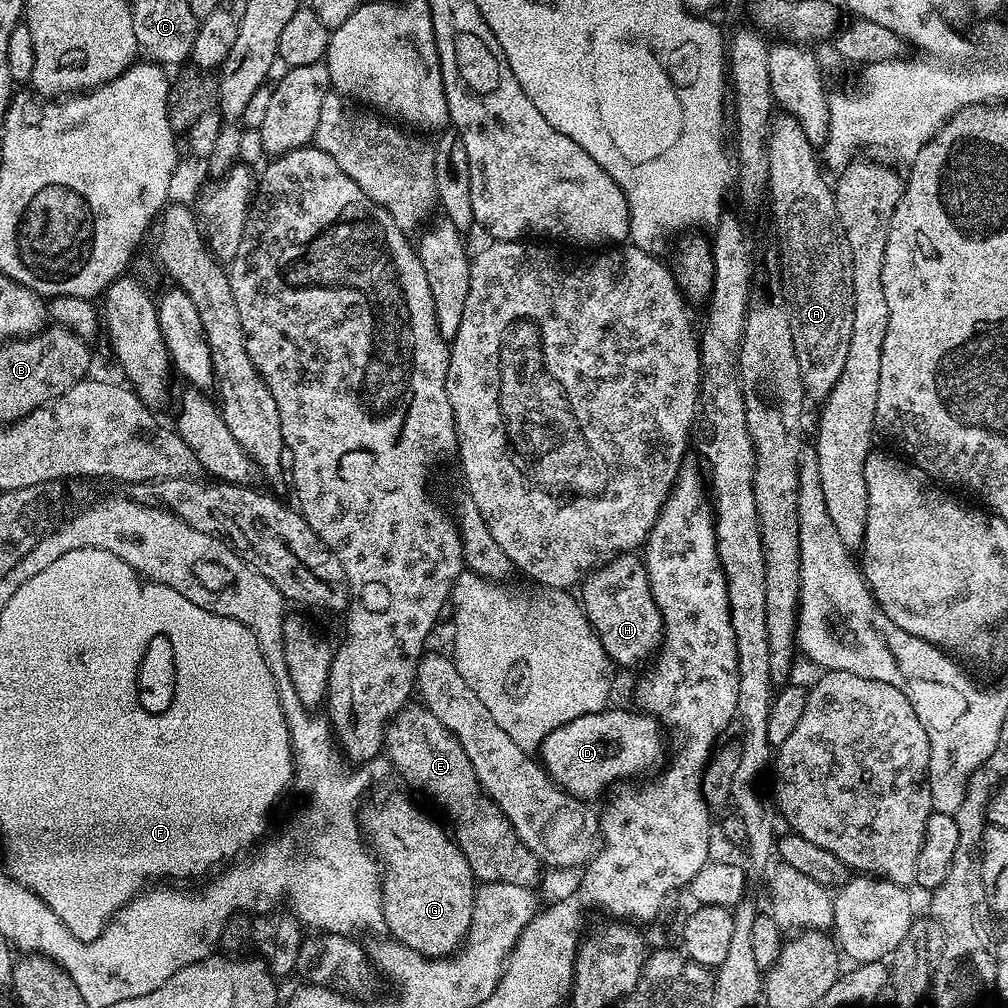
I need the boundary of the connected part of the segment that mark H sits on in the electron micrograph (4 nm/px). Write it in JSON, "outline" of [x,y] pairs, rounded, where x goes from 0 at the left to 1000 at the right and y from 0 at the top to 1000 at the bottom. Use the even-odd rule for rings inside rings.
{"outline":[[[634,551],[608,552],[590,567],[584,567],[574,580],[573,595],[608,660],[627,663],[652,650],[659,633],[659,614],[649,597],[639,557]]]}

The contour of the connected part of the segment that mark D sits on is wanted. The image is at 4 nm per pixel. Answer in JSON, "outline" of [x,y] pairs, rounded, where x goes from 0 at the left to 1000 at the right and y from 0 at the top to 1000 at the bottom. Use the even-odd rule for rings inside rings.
{"outline":[[[604,700],[597,706],[577,708],[577,712],[554,720],[534,743],[538,761],[547,770],[549,778],[556,779],[575,794],[591,796],[608,780],[626,775],[623,774],[626,770],[635,770],[646,762],[654,763],[660,753],[657,719],[650,710],[630,705],[618,706]]]}

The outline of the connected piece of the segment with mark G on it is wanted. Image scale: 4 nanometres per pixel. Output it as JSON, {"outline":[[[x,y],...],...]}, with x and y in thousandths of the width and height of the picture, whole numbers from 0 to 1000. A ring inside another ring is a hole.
{"outline":[[[401,790],[387,791],[366,812],[365,817],[363,813],[363,825],[367,830],[367,837],[373,840],[373,845],[381,856],[379,882],[381,916],[384,924],[396,936],[407,938],[409,942],[415,942],[420,948],[430,950],[449,947],[463,933],[474,880],[474,874],[466,863],[466,855],[462,855],[458,843],[448,832],[445,822],[438,817],[432,817],[419,803],[412,802]]]}

